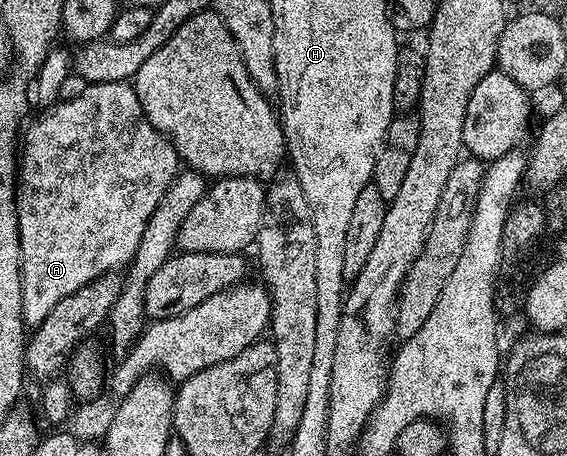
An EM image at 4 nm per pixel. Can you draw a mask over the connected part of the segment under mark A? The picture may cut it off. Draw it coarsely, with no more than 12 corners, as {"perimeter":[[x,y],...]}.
{"perimeter":[[129,82],[24,127],[23,320],[133,261],[176,146]]}

